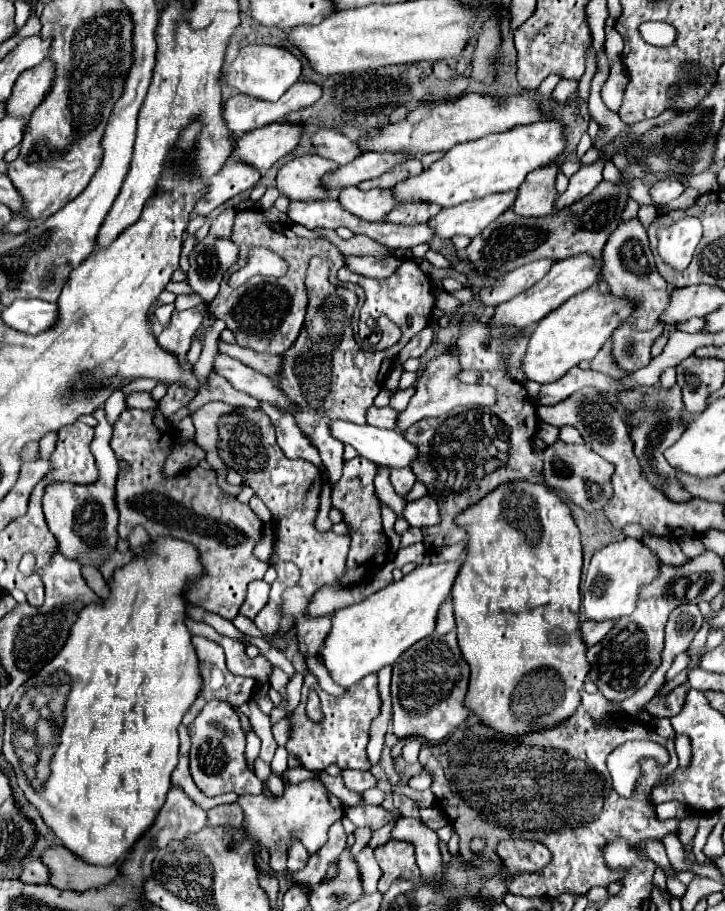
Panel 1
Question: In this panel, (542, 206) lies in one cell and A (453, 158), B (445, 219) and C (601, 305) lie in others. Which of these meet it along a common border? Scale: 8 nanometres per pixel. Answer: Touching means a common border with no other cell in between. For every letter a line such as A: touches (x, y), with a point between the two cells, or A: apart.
A: touches (534, 170)
B: touches (515, 198)
C: apart

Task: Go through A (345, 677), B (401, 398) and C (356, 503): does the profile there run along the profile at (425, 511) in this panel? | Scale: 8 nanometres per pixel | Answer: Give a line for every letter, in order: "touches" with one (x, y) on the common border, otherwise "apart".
A: apart
B: apart
C: apart

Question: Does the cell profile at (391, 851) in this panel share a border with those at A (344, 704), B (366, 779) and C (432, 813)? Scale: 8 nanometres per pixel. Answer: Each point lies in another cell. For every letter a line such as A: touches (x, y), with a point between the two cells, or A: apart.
A: apart
B: apart
C: apart

